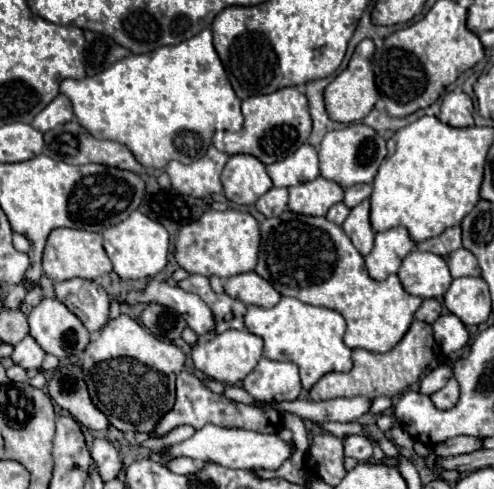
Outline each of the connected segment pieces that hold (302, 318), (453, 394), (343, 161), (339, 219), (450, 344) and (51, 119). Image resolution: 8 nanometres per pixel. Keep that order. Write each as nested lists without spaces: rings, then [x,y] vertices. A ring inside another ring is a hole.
[[[284,296],[274,308],[248,306],[244,324],[248,332],[264,340],[264,356],[268,360],[294,362],[300,368],[304,390],[310,390],[328,372],[348,372],[352,368],[352,350],[342,342],[346,322],[336,310],[310,306]]]
[[[450,378],[448,384],[446,384],[440,392],[434,392],[430,398],[432,398],[434,406],[440,408],[440,410],[448,410],[448,408],[452,408],[452,406],[458,402],[458,398],[460,398],[458,382],[456,382],[454,378]]]
[[[350,124],[342,130],[328,132],[320,144],[318,156],[320,156],[320,174],[326,180],[336,182],[342,188],[362,184],[362,182],[370,184],[378,172],[378,166],[386,156],[386,140],[378,136],[378,132],[374,132],[370,126]]]
[[[338,202],[338,204],[334,204],[330,210],[328,210],[328,214],[326,214],[326,218],[330,220],[330,222],[334,222],[334,224],[342,224],[344,220],[346,220],[346,216],[348,216],[348,212],[350,212],[350,208],[346,206],[346,204],[342,204],[342,202]]]
[[[454,314],[440,316],[440,320],[436,320],[436,324],[432,324],[432,328],[434,328],[434,338],[440,344],[444,354],[456,352],[468,342],[468,330],[462,324],[462,320],[456,318]]]
[[[58,94],[32,122],[32,126],[40,132],[48,132],[60,124],[66,124],[74,118],[74,112],[72,112],[72,104],[70,100],[64,96],[64,94]]]

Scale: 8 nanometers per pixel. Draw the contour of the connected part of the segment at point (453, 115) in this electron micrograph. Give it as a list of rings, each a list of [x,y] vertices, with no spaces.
[[[454,90],[450,94],[446,94],[444,102],[442,102],[442,112],[440,112],[440,120],[448,126],[454,128],[466,128],[466,126],[474,126],[472,120],[472,100],[470,96],[466,96],[460,90]]]

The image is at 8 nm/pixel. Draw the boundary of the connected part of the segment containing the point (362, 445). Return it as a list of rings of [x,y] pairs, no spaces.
[[[346,436],[344,452],[360,462],[368,462],[372,458],[372,442],[366,436]]]

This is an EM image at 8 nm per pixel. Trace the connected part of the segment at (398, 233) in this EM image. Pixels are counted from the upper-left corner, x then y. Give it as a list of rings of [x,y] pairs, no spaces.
[[[398,226],[386,232],[378,232],[374,238],[372,252],[364,258],[366,270],[374,280],[384,280],[390,274],[396,274],[400,260],[414,248],[414,242],[408,236],[408,230]]]

